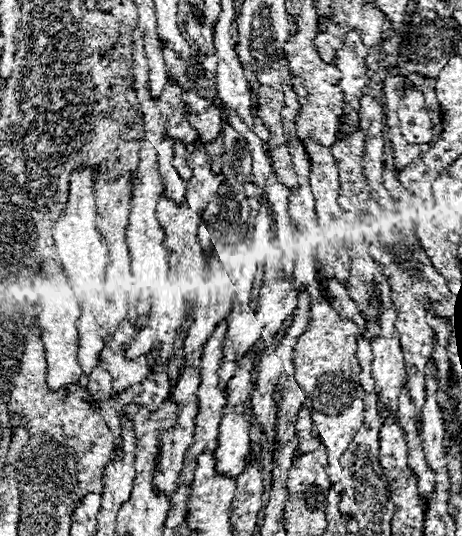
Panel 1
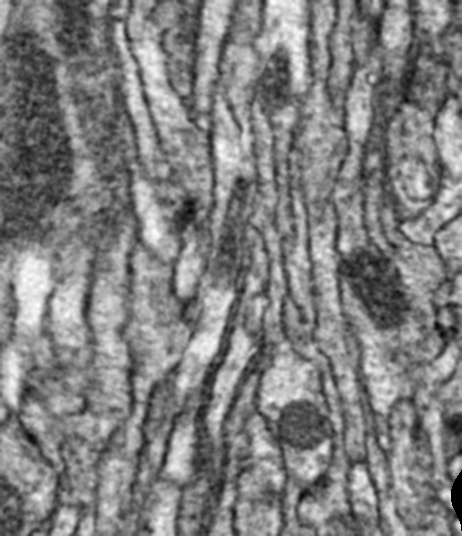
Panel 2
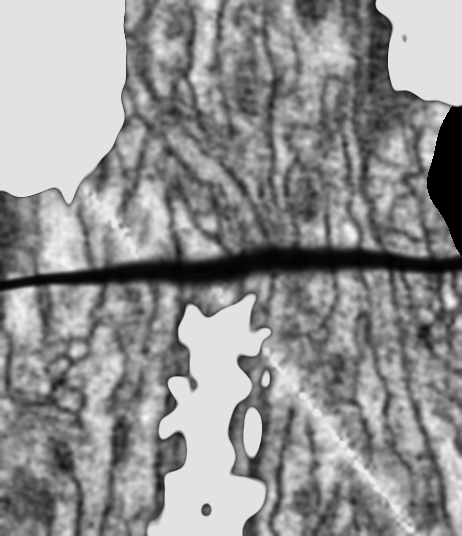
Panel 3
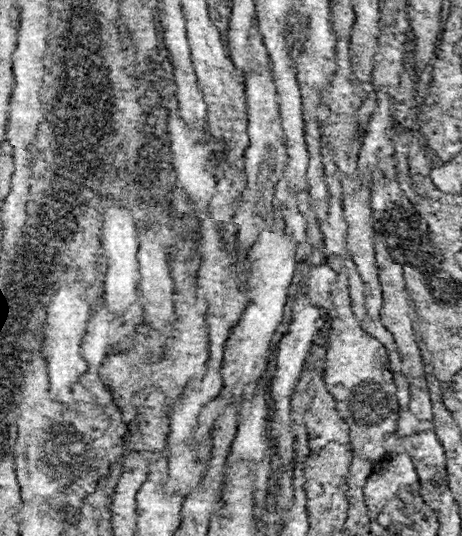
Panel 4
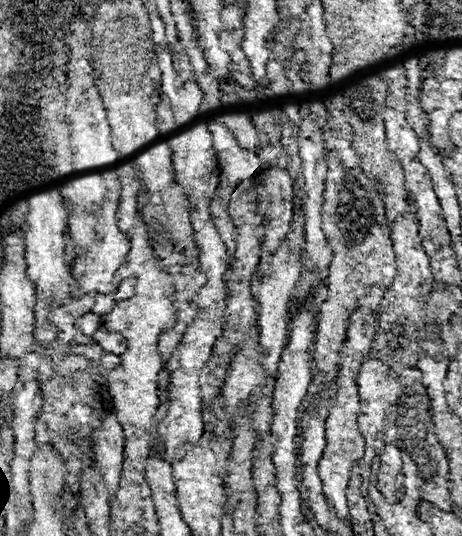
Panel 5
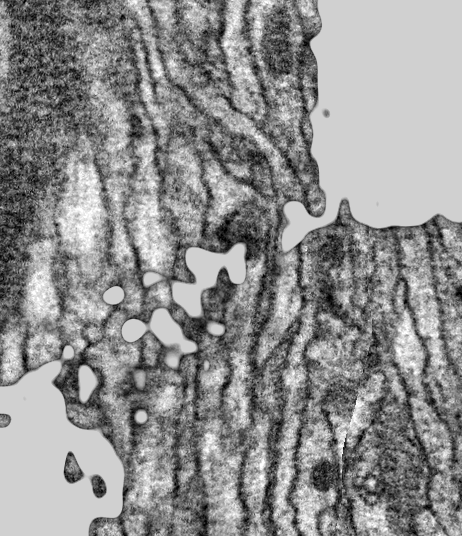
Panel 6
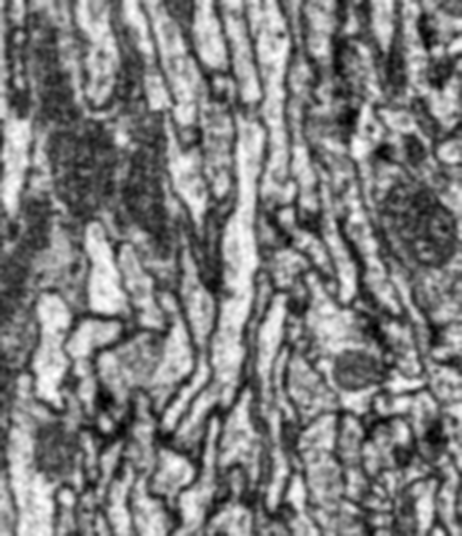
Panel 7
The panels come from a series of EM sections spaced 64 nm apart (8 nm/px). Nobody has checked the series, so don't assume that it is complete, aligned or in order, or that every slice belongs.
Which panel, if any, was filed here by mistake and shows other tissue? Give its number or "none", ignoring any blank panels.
none

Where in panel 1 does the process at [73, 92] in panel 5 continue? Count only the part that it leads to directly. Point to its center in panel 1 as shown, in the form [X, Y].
[84, 254]

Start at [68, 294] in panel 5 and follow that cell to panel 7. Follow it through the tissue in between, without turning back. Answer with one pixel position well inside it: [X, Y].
[51, 366]

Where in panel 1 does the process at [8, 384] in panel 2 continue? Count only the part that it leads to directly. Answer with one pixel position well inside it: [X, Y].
[98, 317]

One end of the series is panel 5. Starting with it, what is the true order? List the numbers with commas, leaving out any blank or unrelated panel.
5, 3, 6, 1, 2, 4, 7

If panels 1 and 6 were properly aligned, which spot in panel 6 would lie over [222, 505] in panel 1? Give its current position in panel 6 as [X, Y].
[230, 481]

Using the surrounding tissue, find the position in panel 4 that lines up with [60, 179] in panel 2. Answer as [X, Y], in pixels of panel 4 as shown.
[103, 111]

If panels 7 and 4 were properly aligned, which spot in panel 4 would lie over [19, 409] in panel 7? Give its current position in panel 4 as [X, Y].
[32, 407]

